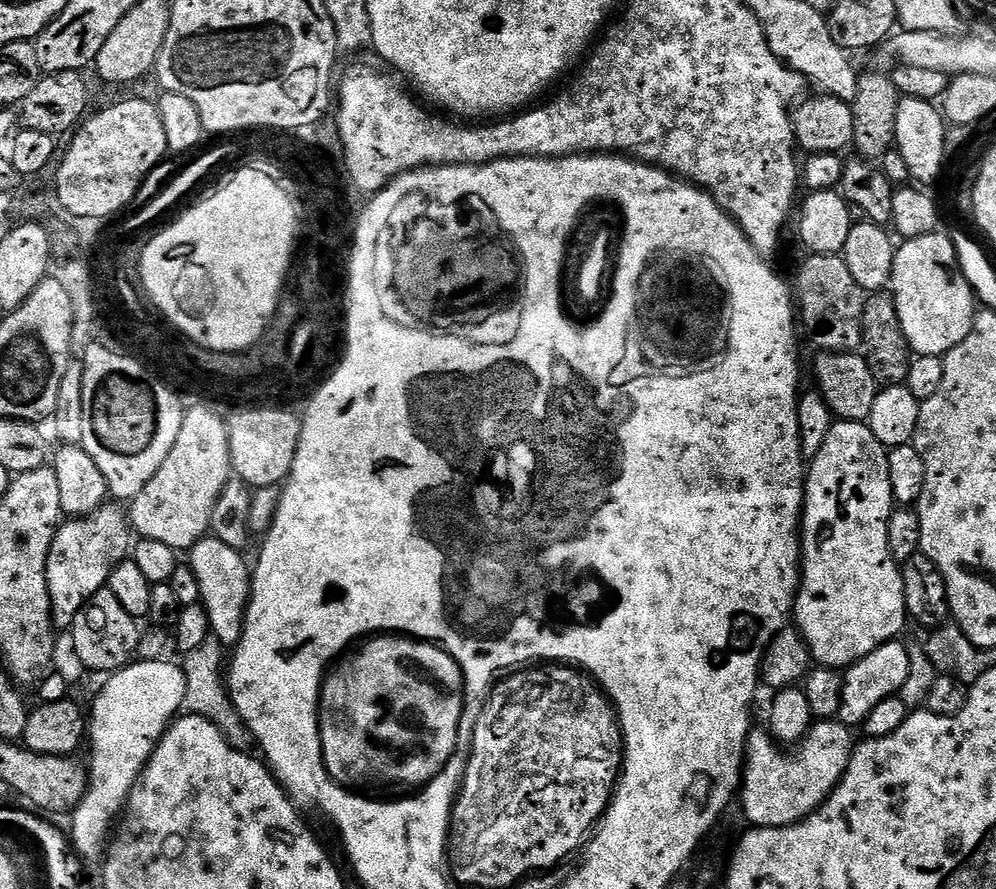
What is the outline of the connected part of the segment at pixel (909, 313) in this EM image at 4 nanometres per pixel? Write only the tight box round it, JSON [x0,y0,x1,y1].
[890,230,978,356]

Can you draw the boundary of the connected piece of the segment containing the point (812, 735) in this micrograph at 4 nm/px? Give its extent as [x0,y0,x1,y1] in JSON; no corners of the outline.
[738,719,854,828]

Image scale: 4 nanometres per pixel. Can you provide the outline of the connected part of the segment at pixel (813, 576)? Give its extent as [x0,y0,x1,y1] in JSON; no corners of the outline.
[794,419,909,670]

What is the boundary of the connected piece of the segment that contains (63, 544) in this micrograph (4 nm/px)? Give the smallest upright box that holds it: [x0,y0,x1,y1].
[46,504,134,631]

